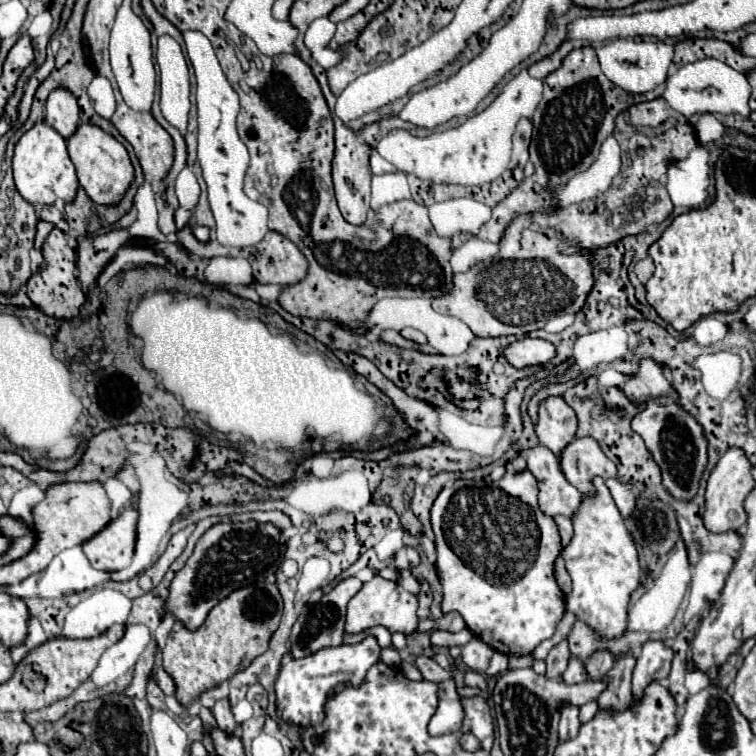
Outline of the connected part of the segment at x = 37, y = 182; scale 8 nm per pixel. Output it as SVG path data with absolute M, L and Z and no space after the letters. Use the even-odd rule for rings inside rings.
M45 122L35 124L17 142L15 154L13 154L13 176L15 176L15 186L19 194L29 204L49 204L51 206L57 200L71 204L79 188L73 162L69 160L69 154L67 154L65 138L57 130L49 128Z

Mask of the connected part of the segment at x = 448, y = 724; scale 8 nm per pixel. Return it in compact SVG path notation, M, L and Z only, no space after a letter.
M453 680L441 682L439 684L439 706L429 722L429 734L441 736L441 734L457 732L461 728L463 718L465 718L465 712L461 706L461 698L455 690L455 682Z

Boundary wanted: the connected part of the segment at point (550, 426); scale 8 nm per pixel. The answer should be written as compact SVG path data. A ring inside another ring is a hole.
M547 398L539 406L539 422L535 430L541 444L559 458L565 446L575 438L577 416L563 398Z

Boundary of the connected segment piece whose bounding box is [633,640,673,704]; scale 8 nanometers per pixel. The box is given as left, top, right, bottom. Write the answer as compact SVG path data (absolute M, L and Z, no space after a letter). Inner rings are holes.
M645 642L641 648L641 656L637 658L637 666L633 670L633 702L637 704L643 698L643 690L653 680L663 680L671 670L673 650L663 642Z

